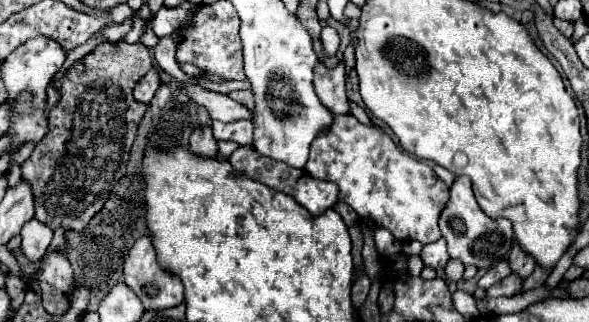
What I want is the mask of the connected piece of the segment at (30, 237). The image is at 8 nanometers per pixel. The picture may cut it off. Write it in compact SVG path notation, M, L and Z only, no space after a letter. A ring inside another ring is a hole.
M34 218L22 226L20 236L22 236L22 252L32 262L40 260L42 254L46 254L50 242L52 242L52 230L42 226Z

